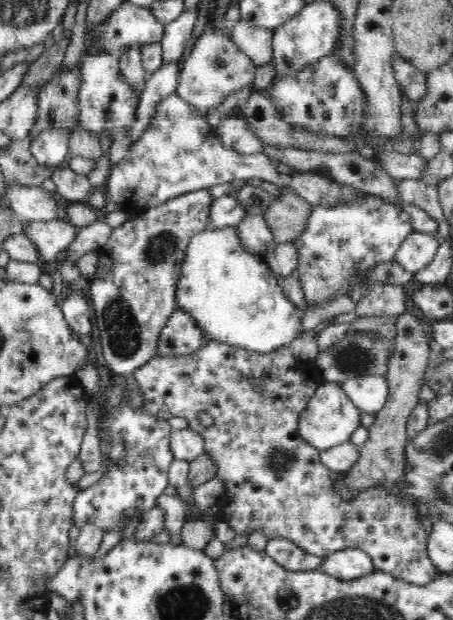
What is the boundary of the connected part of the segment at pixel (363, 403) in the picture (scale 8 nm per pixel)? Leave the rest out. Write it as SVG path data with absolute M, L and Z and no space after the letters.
M361 375L347 379L343 385L343 392L347 393L347 397L353 401L353 404L363 412L376 413L385 406L388 399L388 382L386 377L381 375Z

